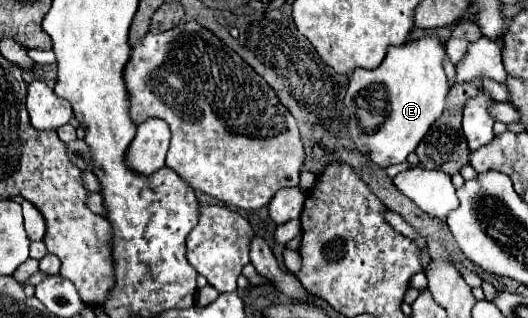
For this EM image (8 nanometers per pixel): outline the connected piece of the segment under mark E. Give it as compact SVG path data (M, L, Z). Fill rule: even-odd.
M424 36L416 42L390 46L378 68L356 68L350 74L344 106L348 108L348 132L360 154L380 168L388 168L404 162L406 156L416 150L428 128L440 118L446 104L450 86L442 60L444 44L438 38ZM372 110L382 114L372 116Z

